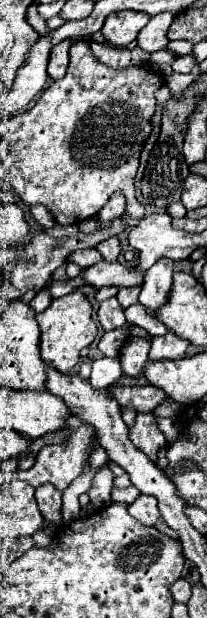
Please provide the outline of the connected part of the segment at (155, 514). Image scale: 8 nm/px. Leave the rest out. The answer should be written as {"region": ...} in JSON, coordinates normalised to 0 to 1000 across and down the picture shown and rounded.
{"region":[[[667,803],[667,809],[618,819],[618,828],[638,828],[638,835],[705,851],[754,851],[754,845],[773,841],[773,828],[734,803]]]}

